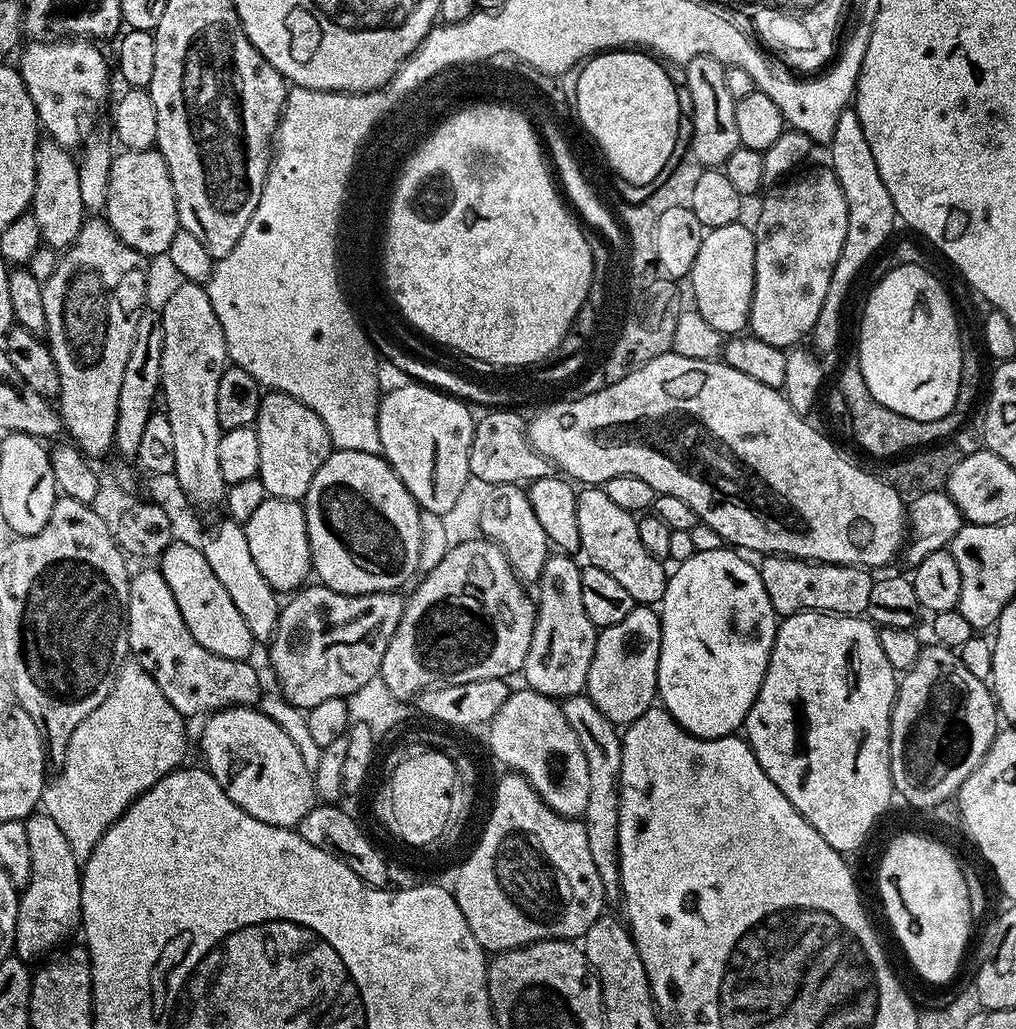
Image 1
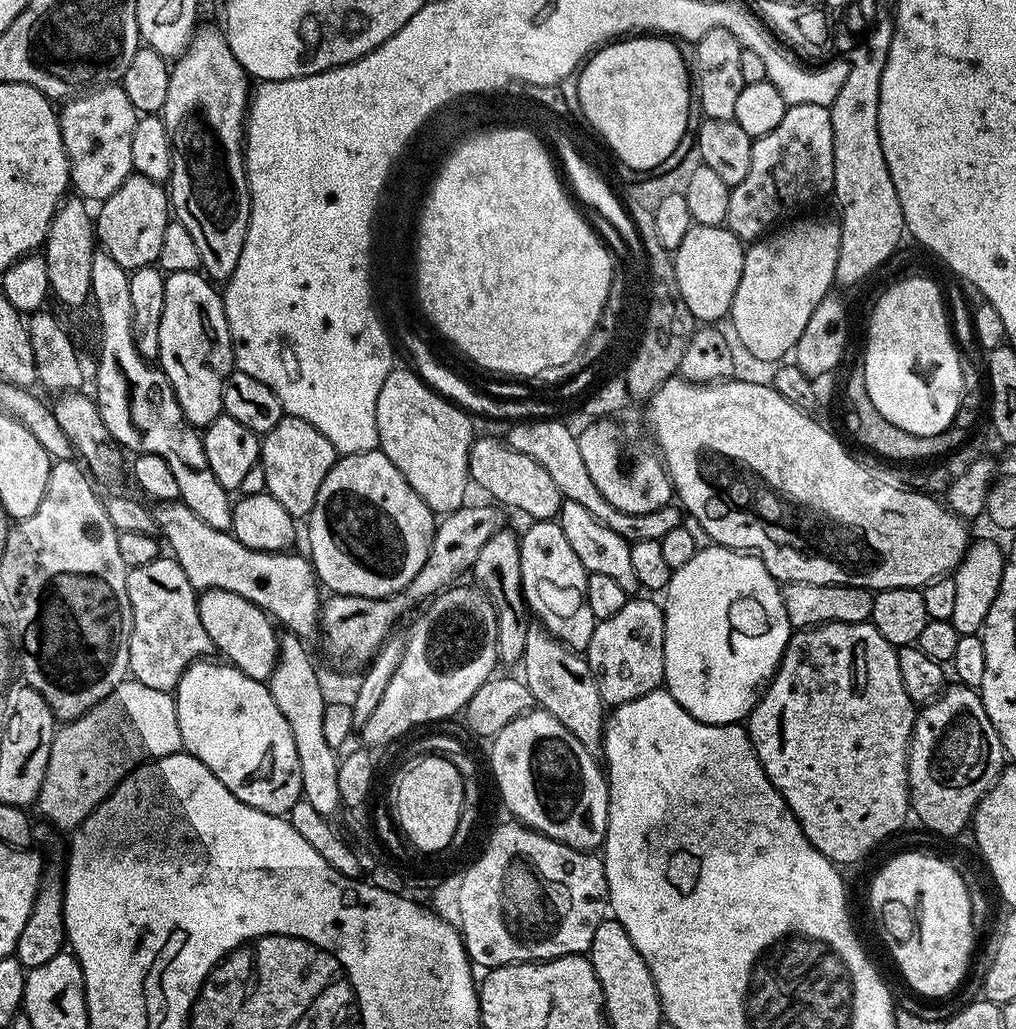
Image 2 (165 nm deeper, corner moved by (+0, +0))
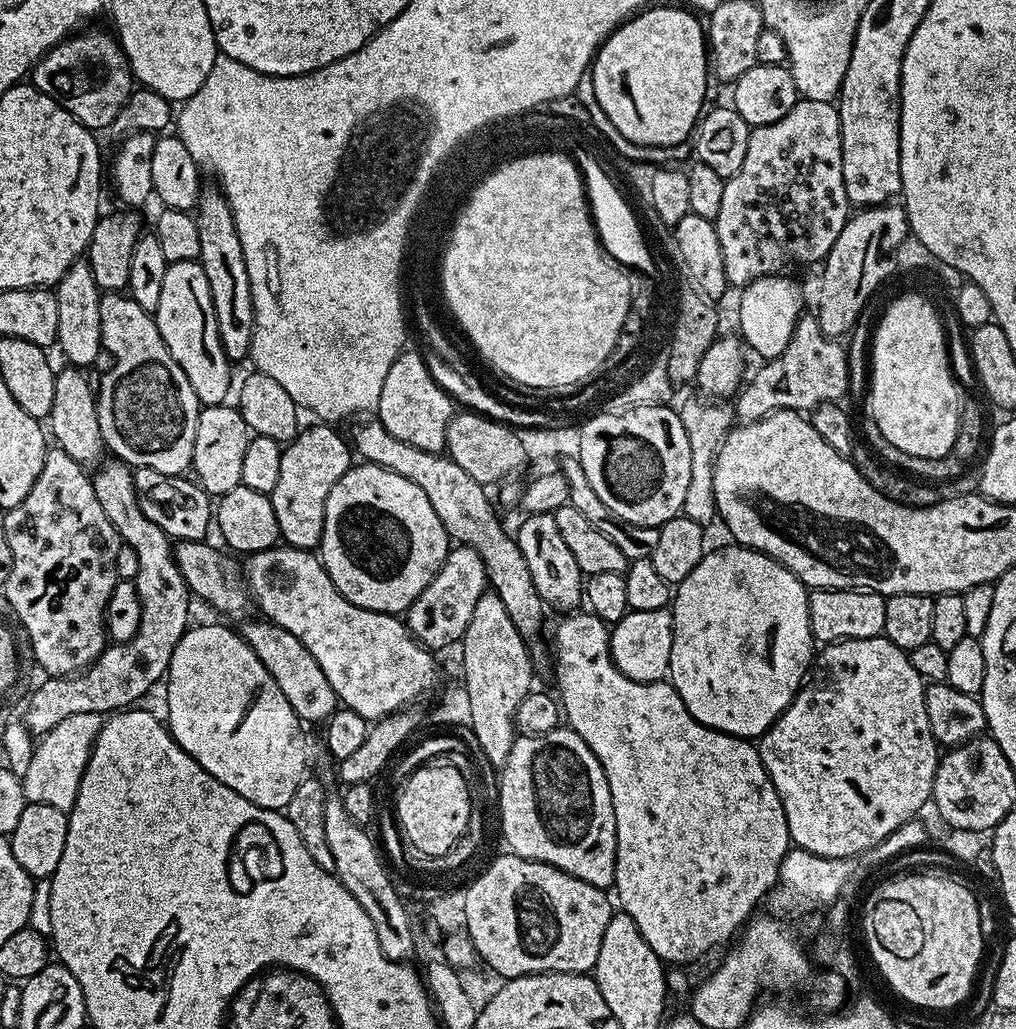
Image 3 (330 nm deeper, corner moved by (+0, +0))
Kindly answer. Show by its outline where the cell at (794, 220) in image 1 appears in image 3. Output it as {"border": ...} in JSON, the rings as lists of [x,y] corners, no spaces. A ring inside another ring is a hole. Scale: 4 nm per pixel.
{"border":[[[788,274],[763,276],[743,289],[742,310],[739,335],[743,343],[753,348],[760,358],[771,358],[782,354],[794,334],[796,324],[801,318],[804,300],[800,297],[800,288],[788,277]]]}

